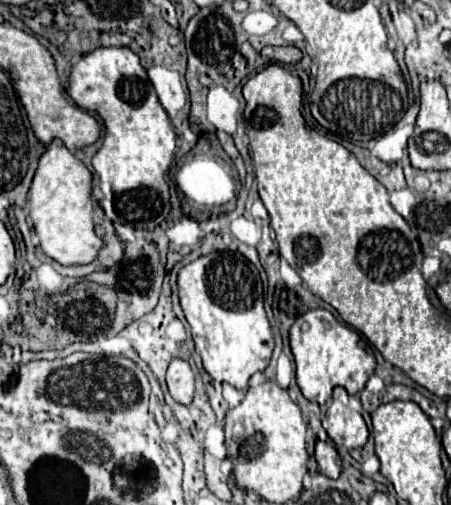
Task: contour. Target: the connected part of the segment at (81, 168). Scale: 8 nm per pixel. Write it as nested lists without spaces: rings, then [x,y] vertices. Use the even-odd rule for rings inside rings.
[[[54,139],[38,161],[38,169],[29,189],[28,199],[30,219],[34,223],[34,231],[40,239],[42,251],[60,265],[90,263],[104,245],[102,239],[98,239],[94,233],[90,189],[92,173],[80,159],[76,159],[66,149],[66,145],[60,139]]]

